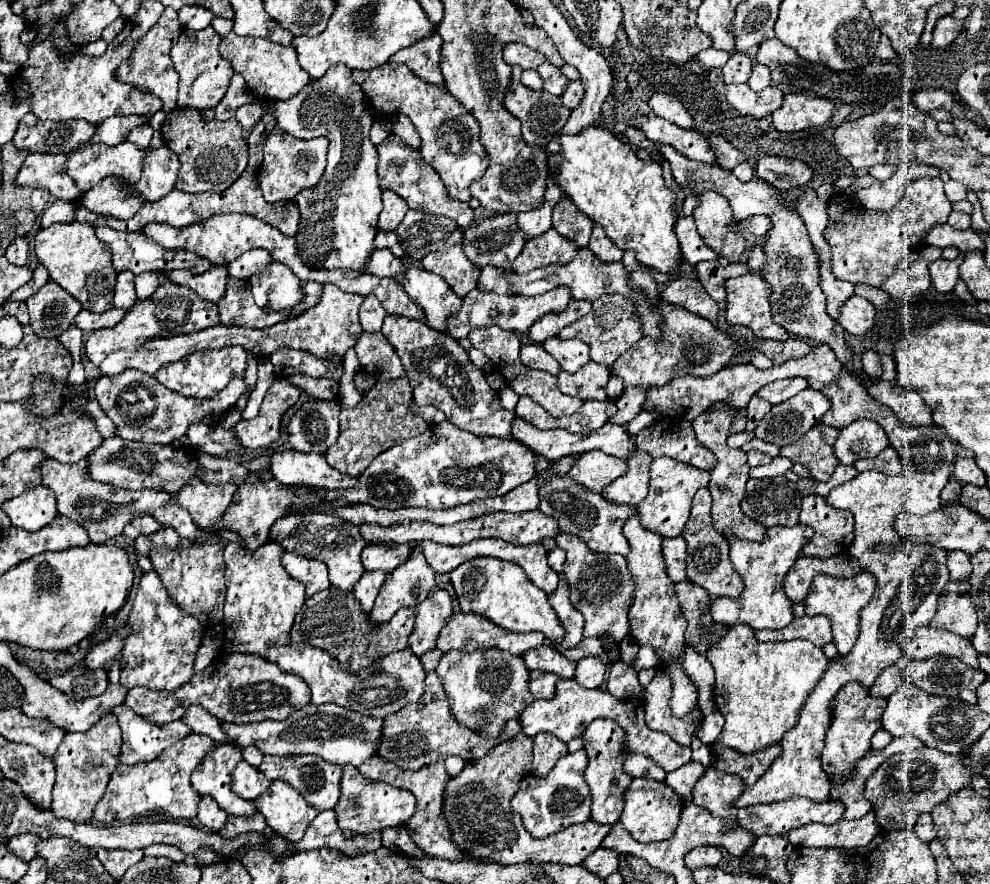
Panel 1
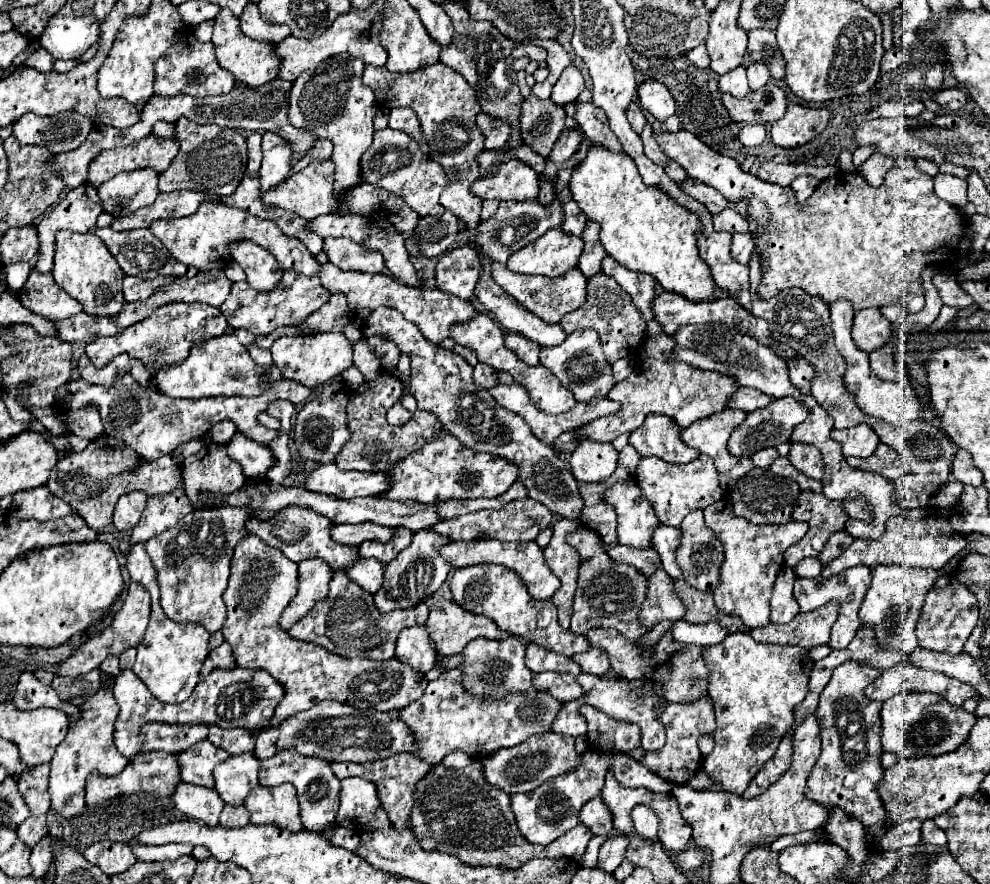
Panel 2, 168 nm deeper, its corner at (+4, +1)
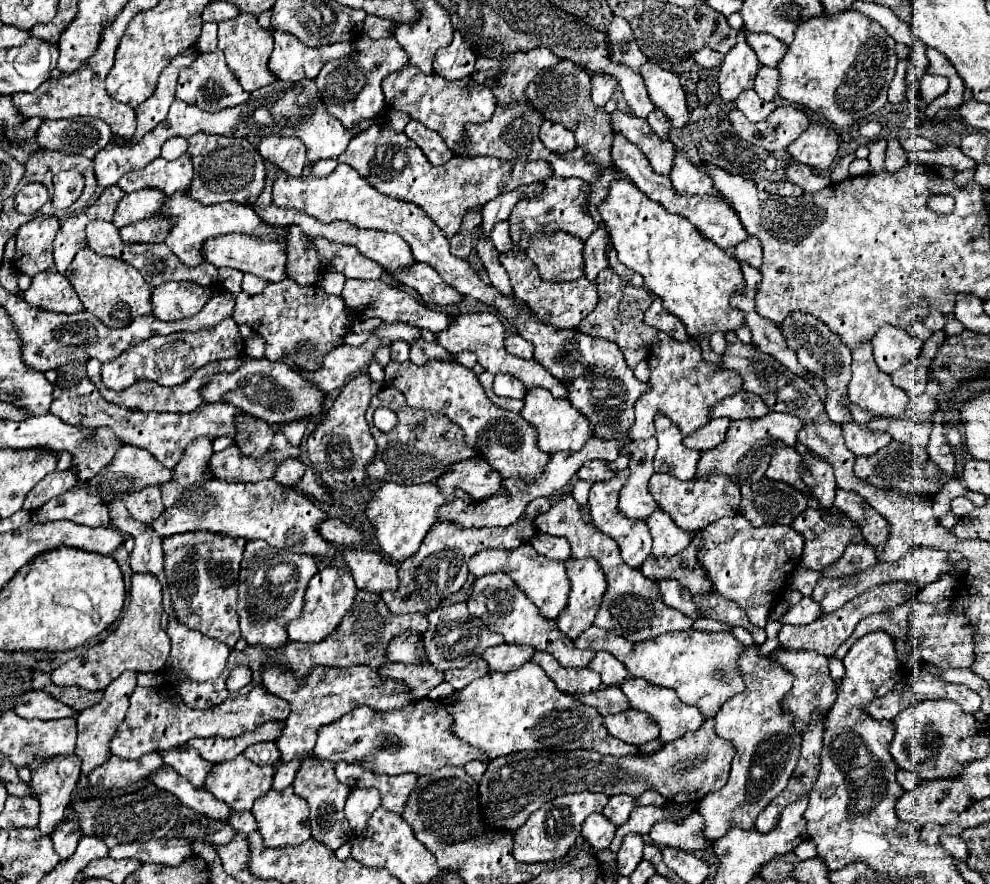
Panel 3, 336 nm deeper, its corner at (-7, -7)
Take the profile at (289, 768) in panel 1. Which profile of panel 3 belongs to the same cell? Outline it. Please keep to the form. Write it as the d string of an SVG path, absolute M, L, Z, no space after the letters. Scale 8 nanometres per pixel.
M313 756L305 758L295 774L295 780L293 780L293 790L297 796L305 798L309 808L311 808L311 830L313 830L313 838L323 842L327 848L331 850L337 850L341 844L345 844L353 830L343 814L343 806L345 806L345 800L351 792L349 786L341 784L337 778L335 778L335 764L331 762L325 762L325 760L315 760Z

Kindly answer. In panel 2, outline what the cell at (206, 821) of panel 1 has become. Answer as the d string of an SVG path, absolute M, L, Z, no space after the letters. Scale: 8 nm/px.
M184 782L176 784L172 802L182 814L186 814L188 818L200 820L208 826L218 826L218 818L224 808L224 802L220 800L216 790L196 788L196 786L190 786Z

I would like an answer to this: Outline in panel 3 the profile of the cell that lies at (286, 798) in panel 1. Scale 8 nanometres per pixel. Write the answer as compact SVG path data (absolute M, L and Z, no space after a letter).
M291 786L281 790L281 792L269 790L263 798L255 800L251 812L253 812L253 816L255 816L257 824L259 824L259 832L263 836L263 842L267 846L271 846L271 848L275 848L275 846L297 846L297 844L311 838L307 802L303 798L295 796Z

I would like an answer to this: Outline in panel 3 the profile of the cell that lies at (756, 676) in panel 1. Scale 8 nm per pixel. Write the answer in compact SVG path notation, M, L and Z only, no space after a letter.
M757 644L741 652L737 670L743 676L745 690L729 698L715 716L715 732L731 740L737 754L731 762L727 784L701 798L697 808L705 820L703 834L707 840L721 838L731 824L753 828L755 816L787 786L801 750L801 734L795 732L793 714L783 708L783 698L793 688L791 672L771 656L761 656Z

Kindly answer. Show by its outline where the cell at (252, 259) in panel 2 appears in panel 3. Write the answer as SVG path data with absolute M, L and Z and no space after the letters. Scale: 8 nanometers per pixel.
M227 234L227 236L215 236L207 240L207 248L203 248L203 256L207 256L207 262L215 264L217 268L229 266L237 268L241 272L251 272L267 282L281 282L287 276L287 254L285 248L279 248L275 240L251 240L249 236L239 236L239 234Z

